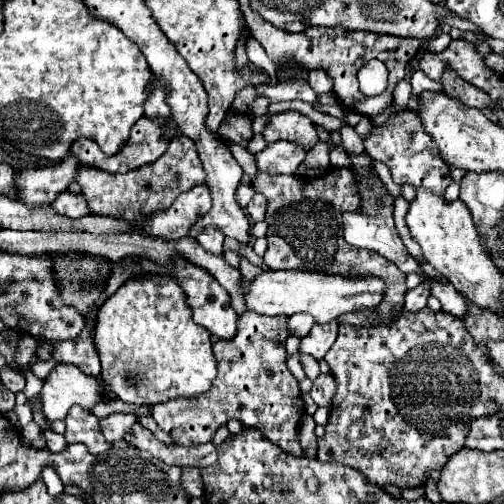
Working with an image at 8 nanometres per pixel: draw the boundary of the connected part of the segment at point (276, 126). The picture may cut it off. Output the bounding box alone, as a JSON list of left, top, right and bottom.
[264,111,320,151]

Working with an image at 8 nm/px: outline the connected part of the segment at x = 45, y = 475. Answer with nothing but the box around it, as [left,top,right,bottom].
[42,467,64,495]

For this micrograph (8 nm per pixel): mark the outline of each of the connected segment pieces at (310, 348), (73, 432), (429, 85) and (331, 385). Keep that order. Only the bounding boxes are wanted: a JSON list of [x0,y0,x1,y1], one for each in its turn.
[[300,323,338,361],[64,405,110,453],[410,71,442,93],[310,375,336,407]]

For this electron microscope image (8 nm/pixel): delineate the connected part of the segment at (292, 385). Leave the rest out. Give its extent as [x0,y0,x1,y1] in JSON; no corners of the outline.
[152,311,304,457]

